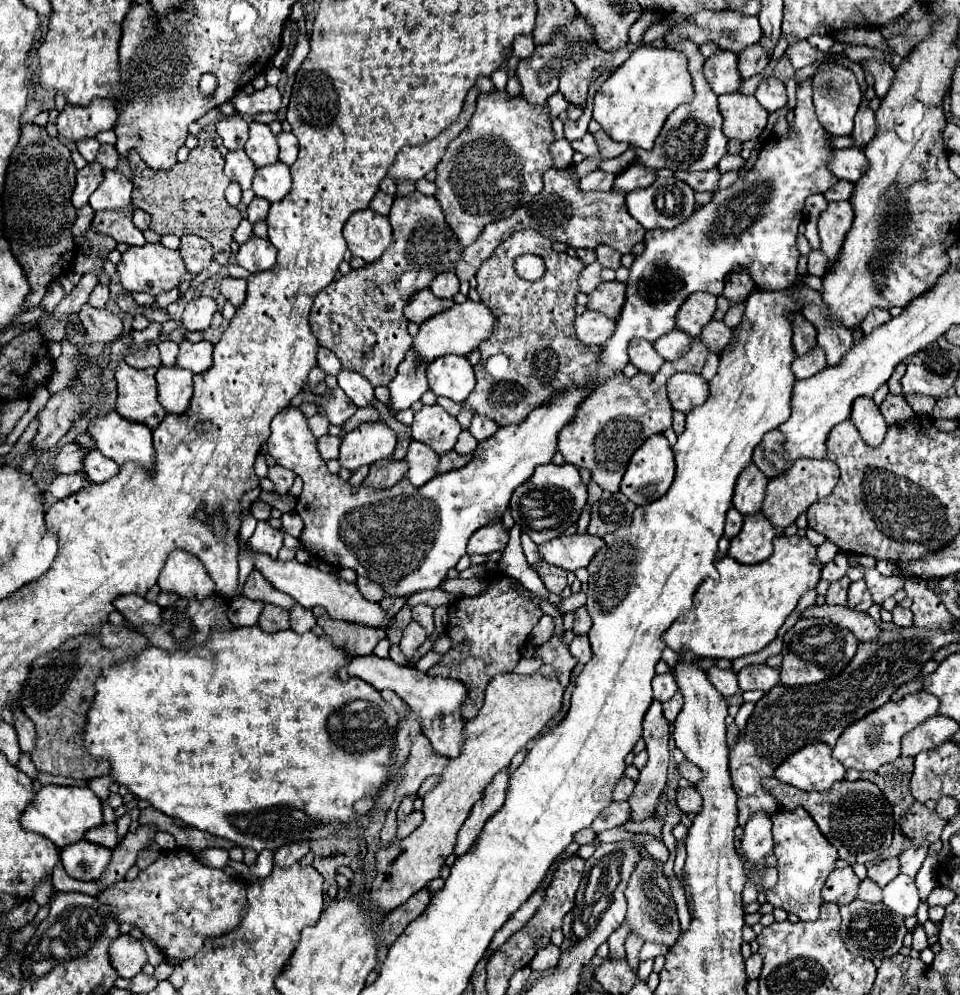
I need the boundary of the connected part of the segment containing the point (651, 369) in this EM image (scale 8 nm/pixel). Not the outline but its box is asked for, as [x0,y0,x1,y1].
[628,339,664,375]

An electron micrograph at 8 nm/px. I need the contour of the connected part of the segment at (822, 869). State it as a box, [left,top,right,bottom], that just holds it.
[766,807,838,921]

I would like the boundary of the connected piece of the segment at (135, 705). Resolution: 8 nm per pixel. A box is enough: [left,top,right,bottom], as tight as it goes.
[84,625,398,853]

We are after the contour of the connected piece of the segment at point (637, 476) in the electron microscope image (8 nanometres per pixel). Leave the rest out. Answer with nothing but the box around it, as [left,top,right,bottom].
[620,435,674,505]

